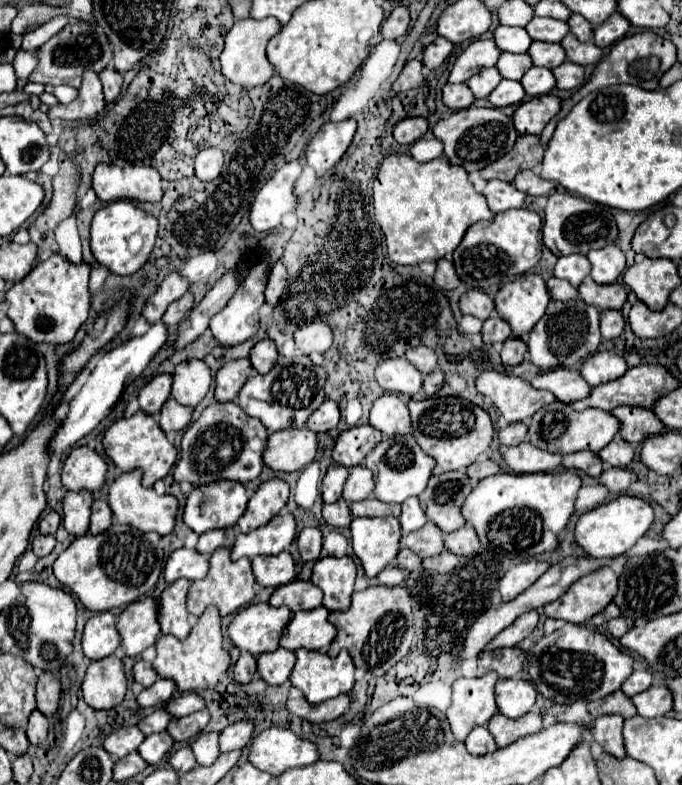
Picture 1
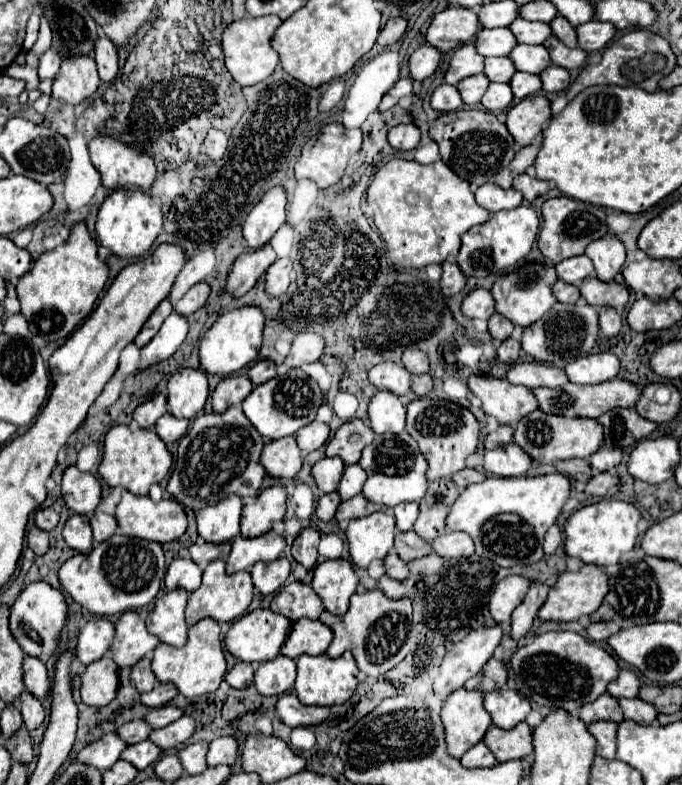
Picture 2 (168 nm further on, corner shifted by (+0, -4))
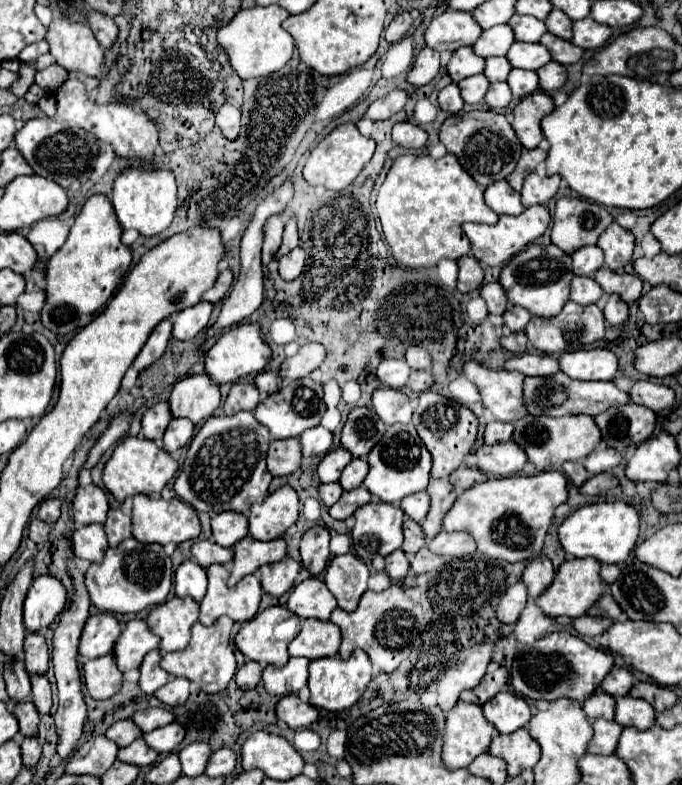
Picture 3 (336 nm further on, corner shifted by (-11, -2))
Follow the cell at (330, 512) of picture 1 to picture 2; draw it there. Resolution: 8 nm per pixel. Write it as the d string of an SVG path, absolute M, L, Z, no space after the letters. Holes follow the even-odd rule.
M328 492L328 494L322 494L316 502L316 516L324 522L330 522L334 518L334 512L336 508L340 506L342 498L338 496L338 492Z

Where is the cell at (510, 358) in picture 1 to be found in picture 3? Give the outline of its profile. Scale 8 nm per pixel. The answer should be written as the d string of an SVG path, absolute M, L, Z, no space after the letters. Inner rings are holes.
M517 332L517 334L509 334L501 338L501 346L513 354L523 354L527 350L527 338L525 332Z

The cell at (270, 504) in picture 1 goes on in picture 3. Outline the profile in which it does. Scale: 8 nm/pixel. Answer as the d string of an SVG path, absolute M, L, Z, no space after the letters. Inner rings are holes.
M281 486L265 498L265 502L253 506L249 516L249 534L255 540L275 540L297 522L299 498L291 486Z

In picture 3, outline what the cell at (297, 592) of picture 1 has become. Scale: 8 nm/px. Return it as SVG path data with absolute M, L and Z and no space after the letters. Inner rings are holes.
M307 578L293 588L287 600L287 608L301 618L329 620L331 610L337 606L337 600L329 592L323 580Z

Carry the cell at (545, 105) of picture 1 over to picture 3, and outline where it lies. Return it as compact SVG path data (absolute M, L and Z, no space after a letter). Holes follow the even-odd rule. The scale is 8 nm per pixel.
M533 92L513 110L513 130L525 148L537 148L543 140L541 120L555 108L553 98L545 92Z

